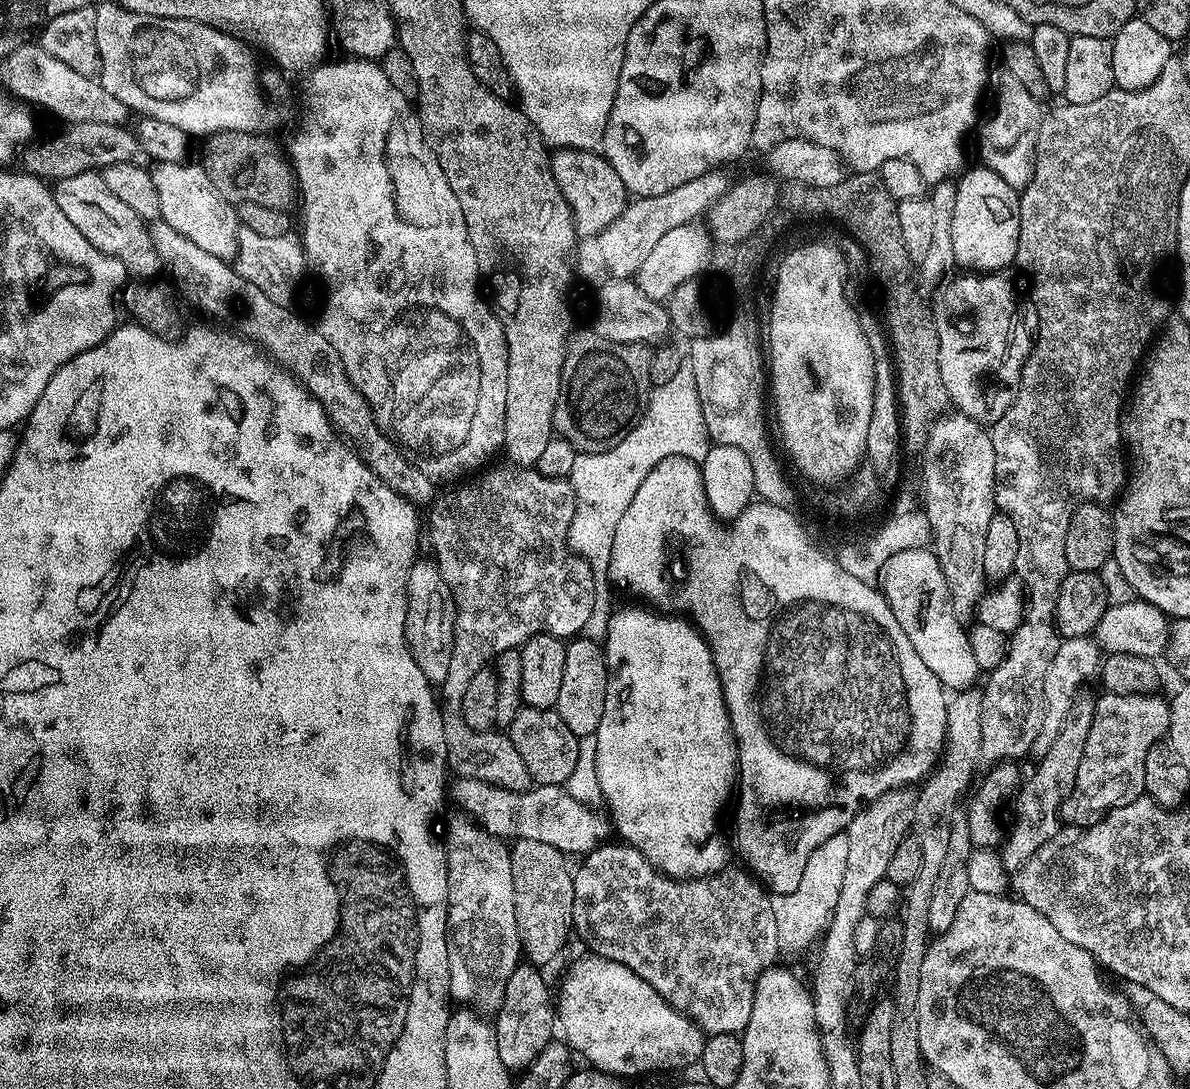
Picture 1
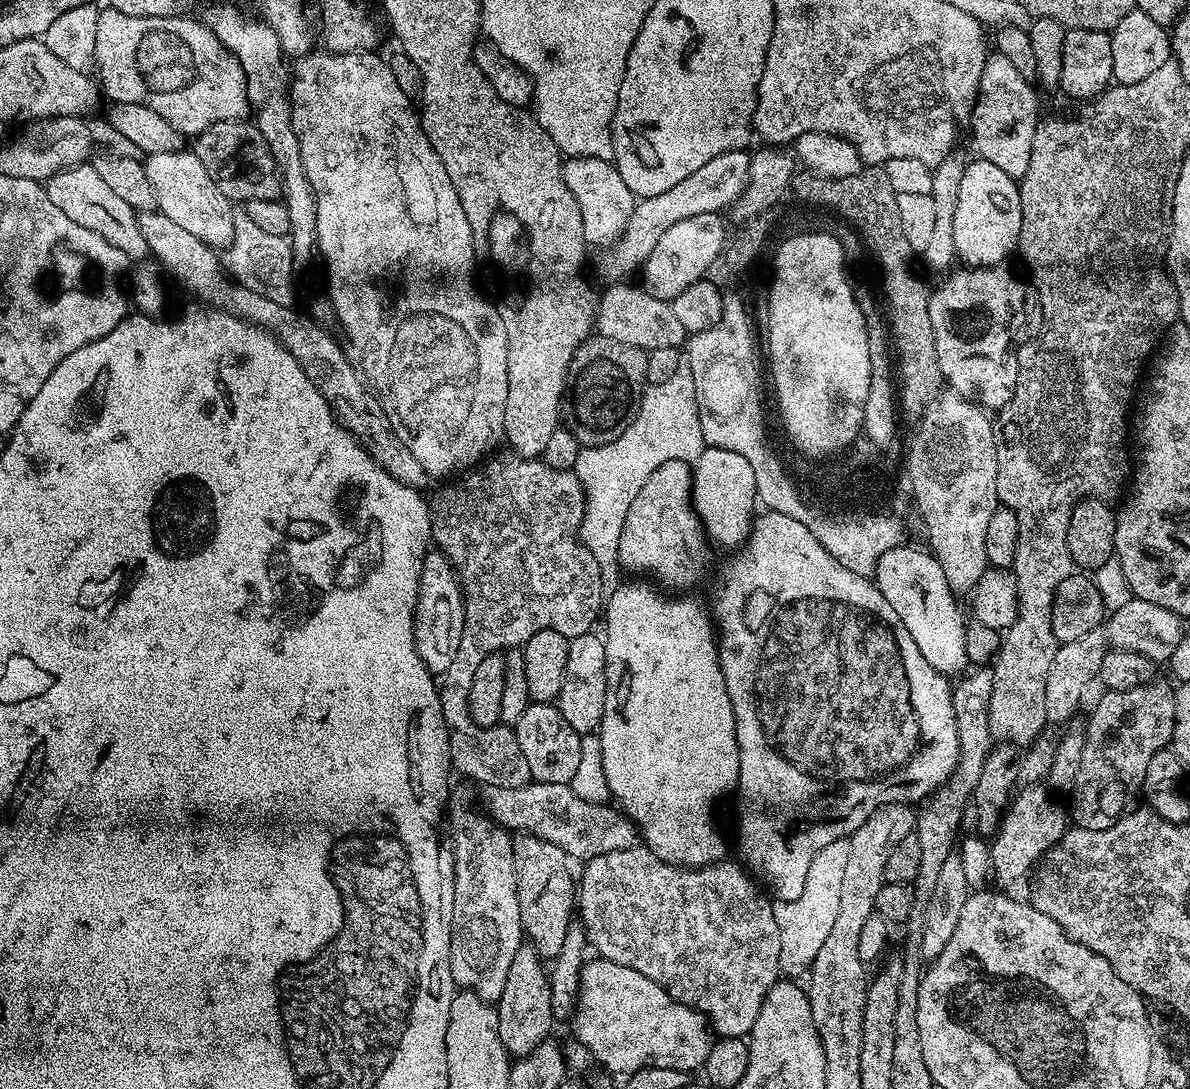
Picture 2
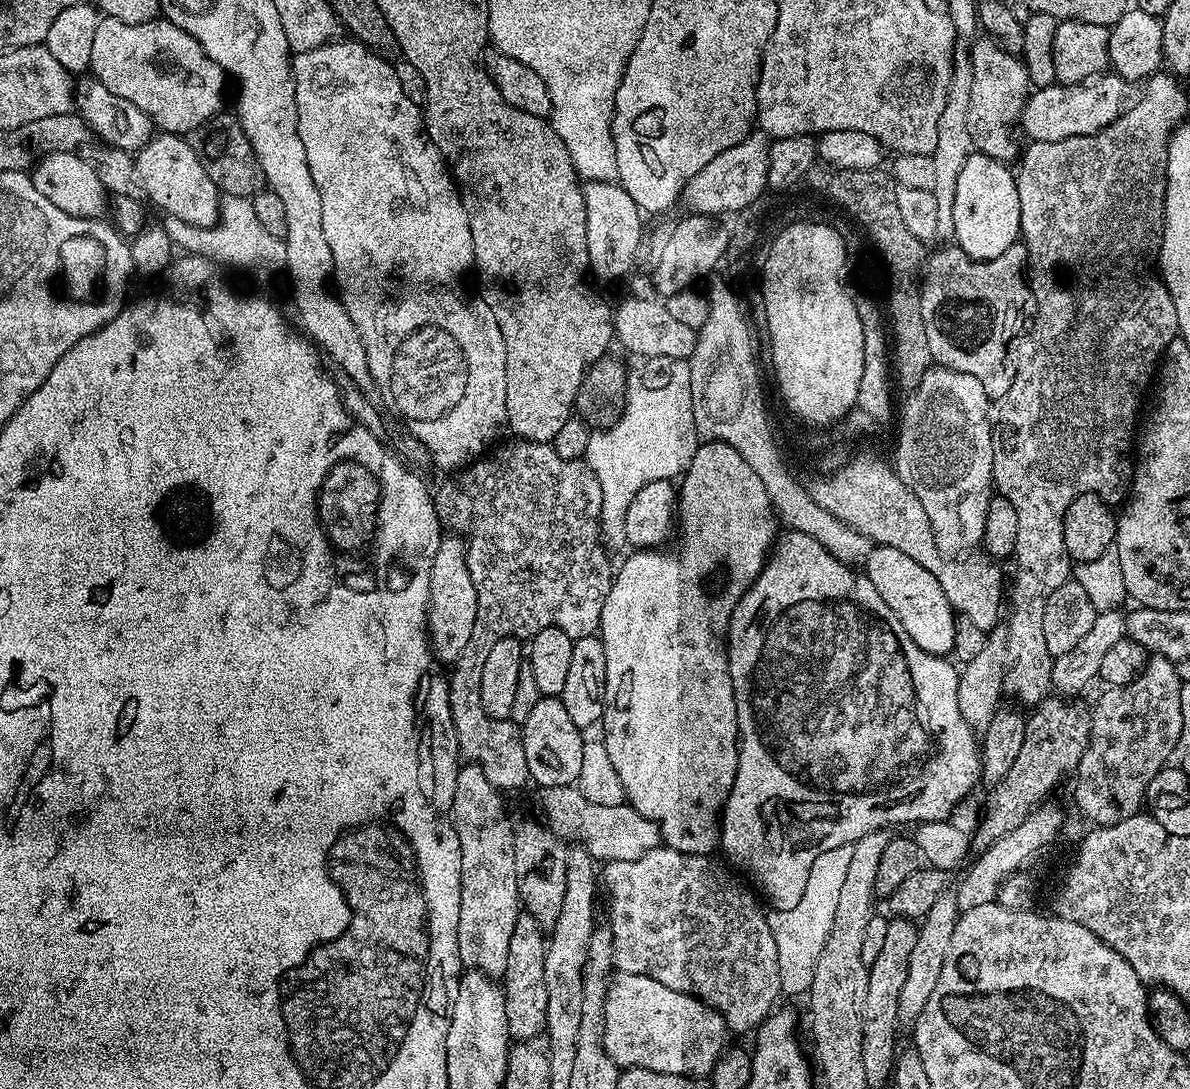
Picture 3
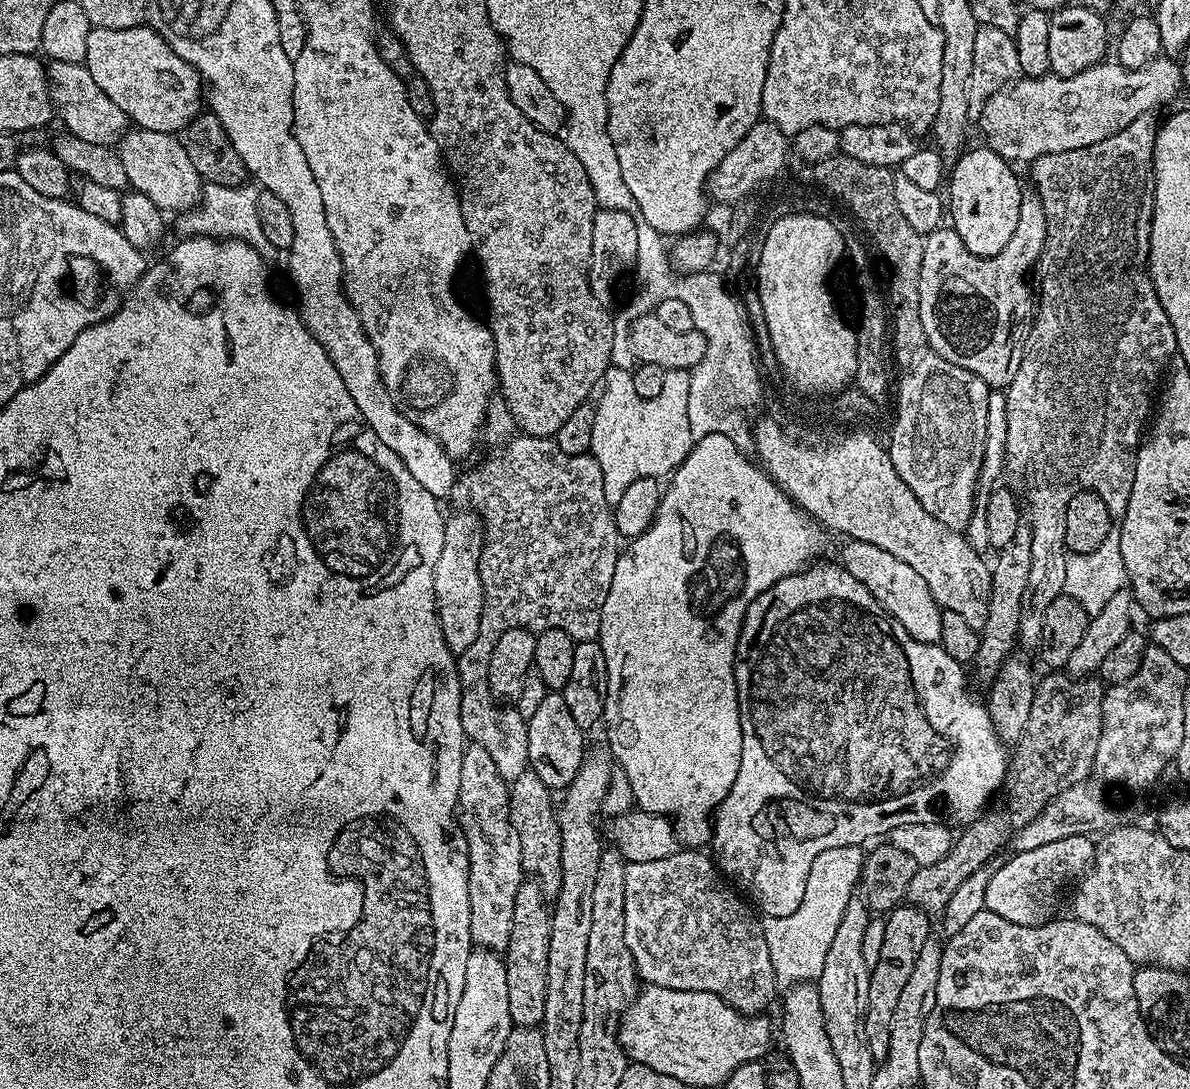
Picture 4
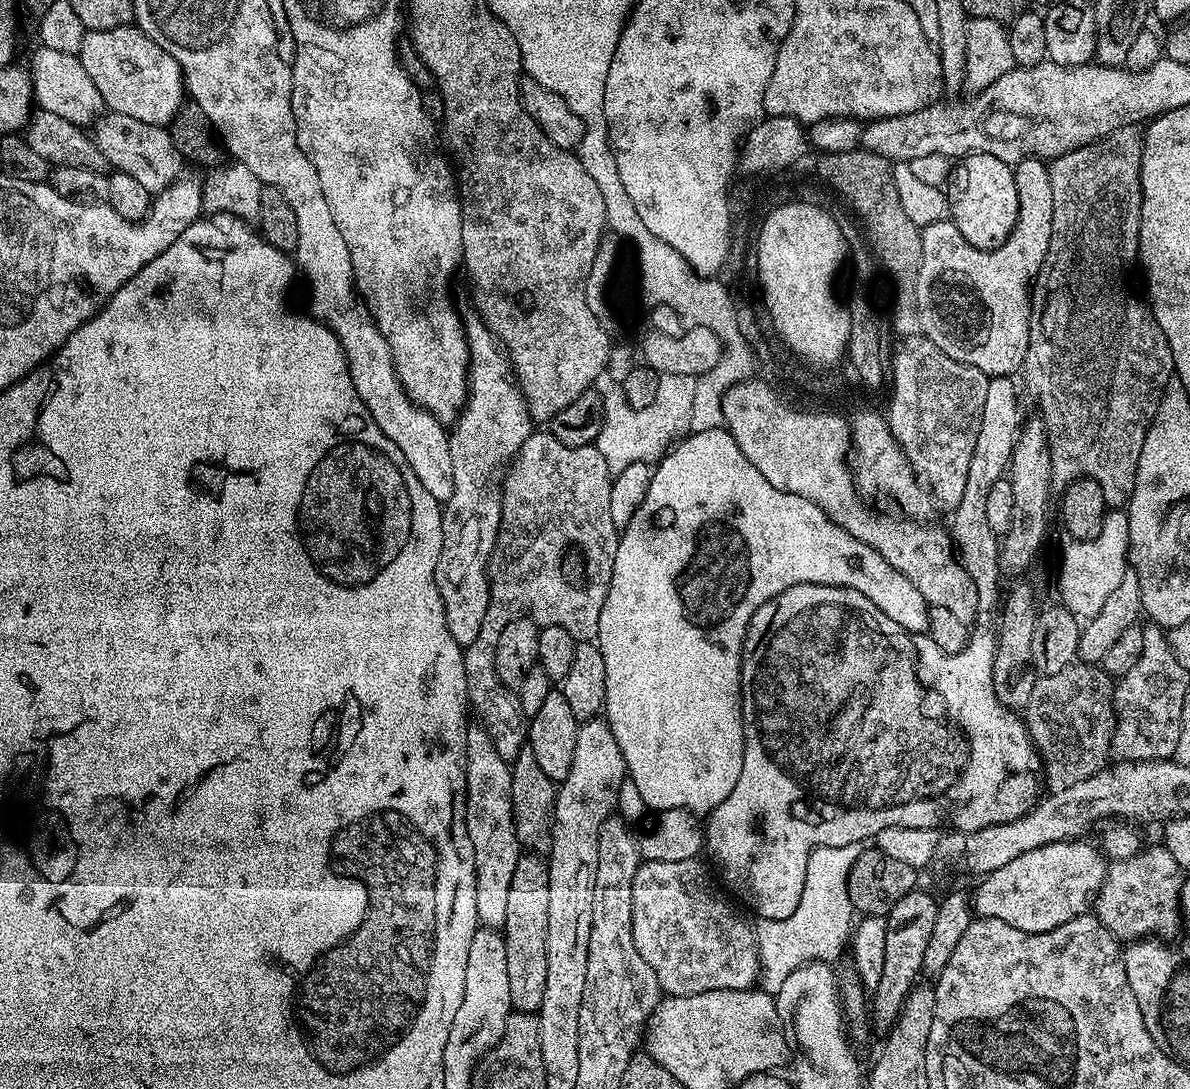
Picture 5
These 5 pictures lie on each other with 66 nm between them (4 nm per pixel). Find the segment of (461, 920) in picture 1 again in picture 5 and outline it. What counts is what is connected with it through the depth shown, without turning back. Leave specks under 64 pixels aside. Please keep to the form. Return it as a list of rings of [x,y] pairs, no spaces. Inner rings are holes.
[[[483,726],[469,727],[466,734],[464,821],[474,846],[478,921],[486,928],[503,929],[510,881],[514,878],[514,866],[518,866],[518,858],[522,855],[522,845],[516,837],[512,817],[512,770],[509,761],[498,754]]]

